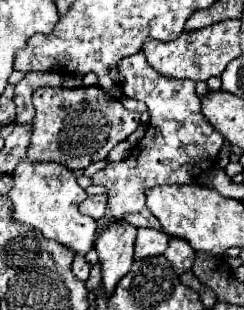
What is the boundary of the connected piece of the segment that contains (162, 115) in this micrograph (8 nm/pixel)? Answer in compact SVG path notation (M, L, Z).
M136 52L118 62L118 72L122 74L122 92L128 98L146 102L150 112L150 124L144 138L132 150L126 160L110 162L104 170L92 176L94 184L108 188L108 206L116 220L122 220L126 212L138 212L144 208L144 190L158 184L192 184L214 166L218 156L218 146L224 144L220 132L204 120L200 110L200 98L194 92L192 80L176 80L156 72L144 52Z

